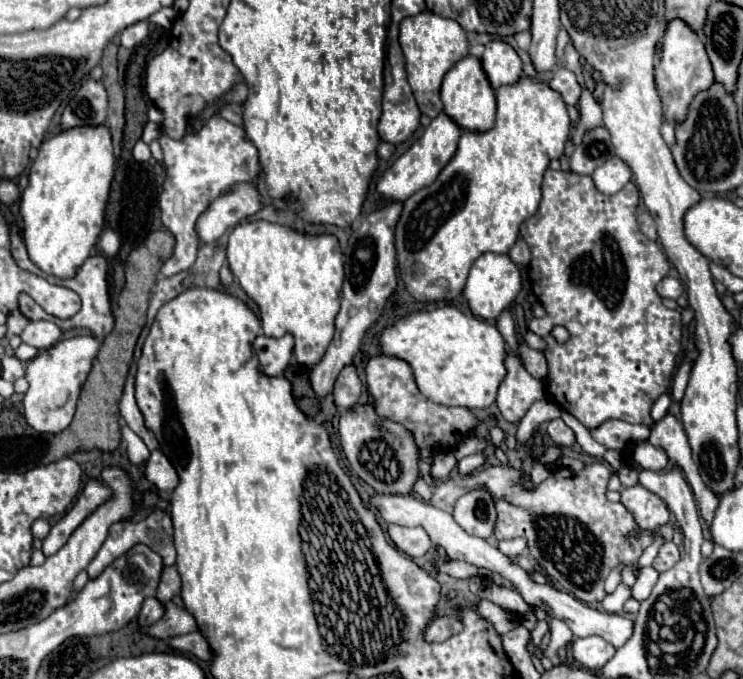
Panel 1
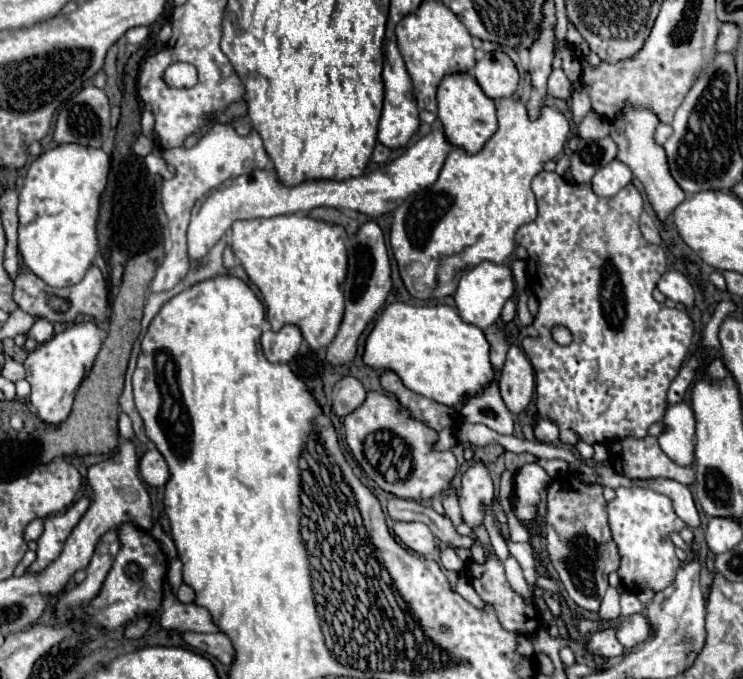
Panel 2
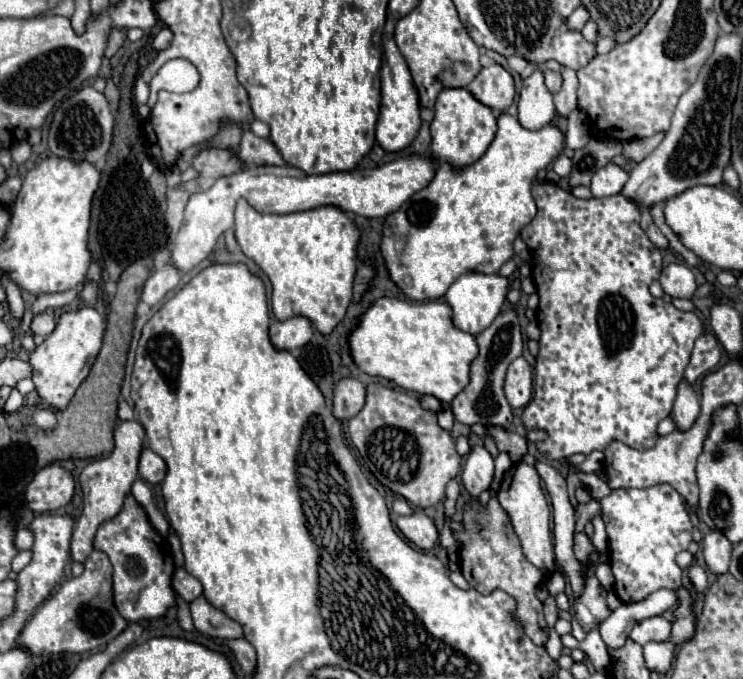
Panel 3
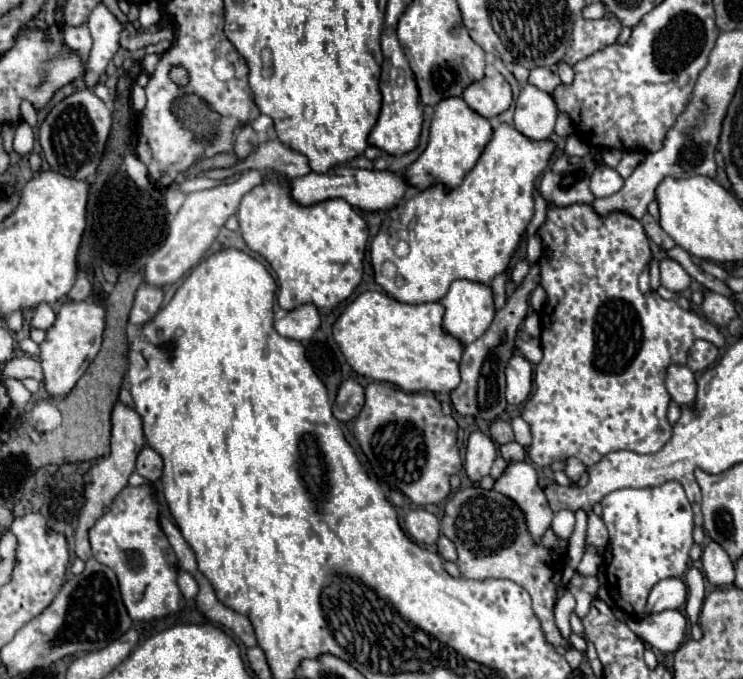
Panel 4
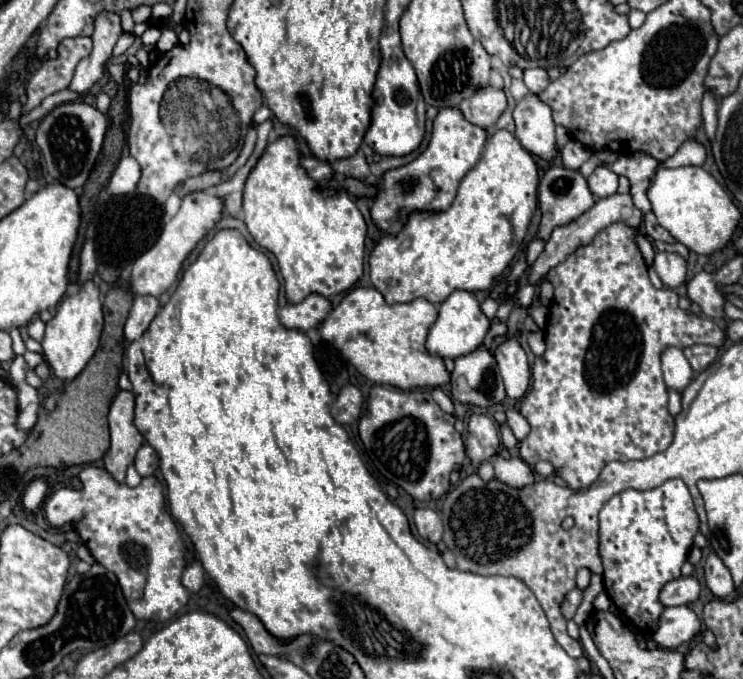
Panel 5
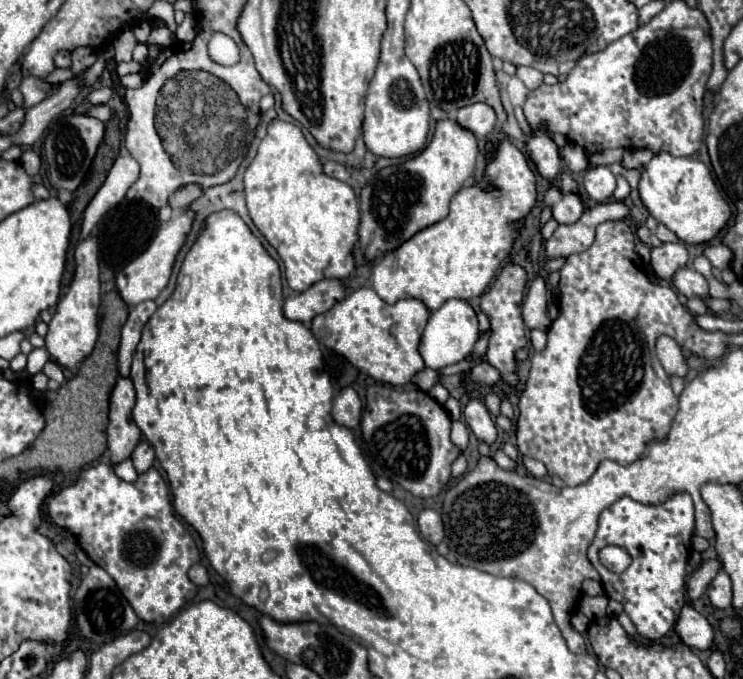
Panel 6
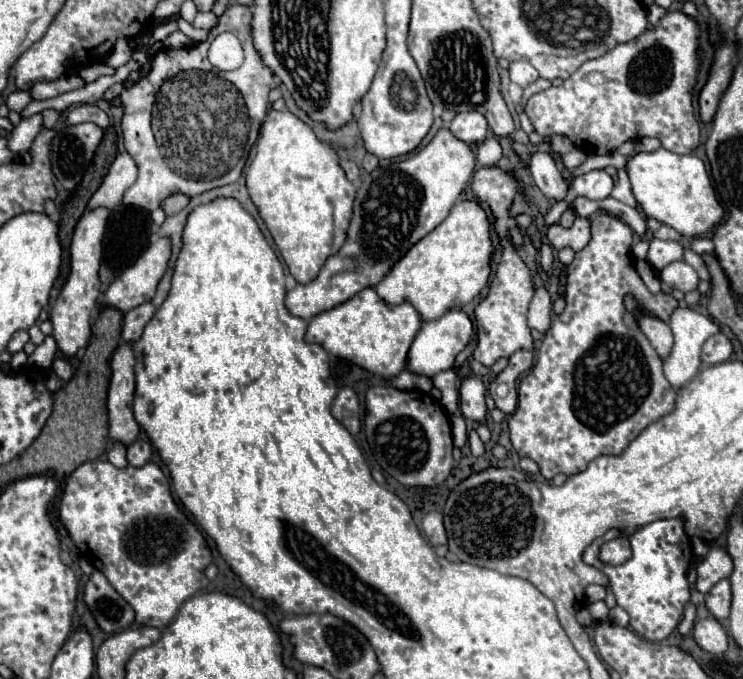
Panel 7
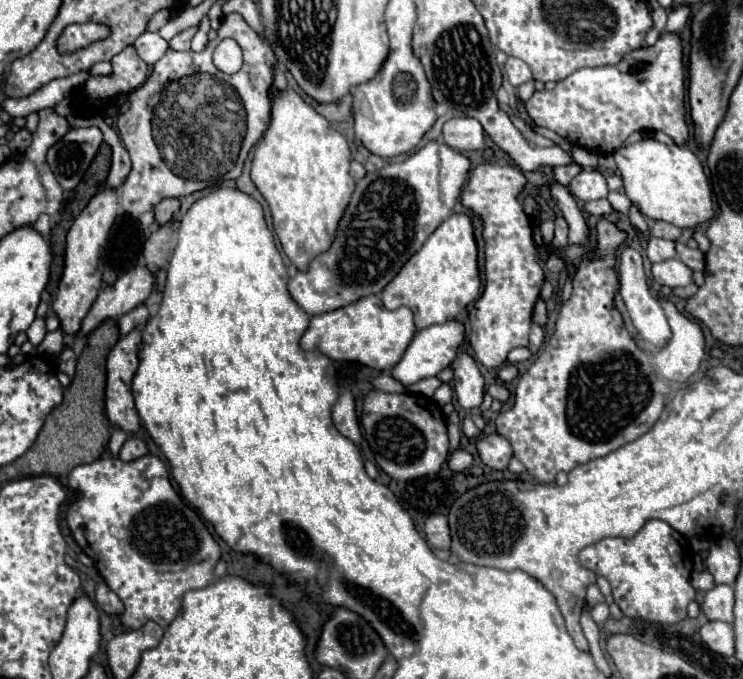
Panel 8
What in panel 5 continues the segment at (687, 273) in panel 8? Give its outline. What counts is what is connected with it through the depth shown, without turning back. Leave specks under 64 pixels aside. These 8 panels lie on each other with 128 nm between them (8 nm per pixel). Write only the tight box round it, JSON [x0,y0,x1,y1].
[688,272,724,318]

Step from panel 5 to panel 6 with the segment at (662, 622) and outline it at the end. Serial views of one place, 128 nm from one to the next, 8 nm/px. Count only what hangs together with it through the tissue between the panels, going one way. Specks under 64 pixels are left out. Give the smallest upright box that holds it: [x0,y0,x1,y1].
[674,606,714,650]

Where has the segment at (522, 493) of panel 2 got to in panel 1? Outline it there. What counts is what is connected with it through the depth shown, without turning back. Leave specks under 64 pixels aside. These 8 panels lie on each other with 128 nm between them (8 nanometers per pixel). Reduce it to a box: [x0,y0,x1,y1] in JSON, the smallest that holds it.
[530,464,550,484]

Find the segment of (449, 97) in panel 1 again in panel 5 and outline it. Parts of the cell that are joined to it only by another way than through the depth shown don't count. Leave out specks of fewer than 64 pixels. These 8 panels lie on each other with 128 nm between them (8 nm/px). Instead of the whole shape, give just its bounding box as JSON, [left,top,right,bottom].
[370,108,486,234]

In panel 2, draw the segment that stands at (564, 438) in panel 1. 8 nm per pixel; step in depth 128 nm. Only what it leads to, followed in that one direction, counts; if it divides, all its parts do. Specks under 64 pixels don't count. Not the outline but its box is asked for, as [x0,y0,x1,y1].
[534,420,560,444]

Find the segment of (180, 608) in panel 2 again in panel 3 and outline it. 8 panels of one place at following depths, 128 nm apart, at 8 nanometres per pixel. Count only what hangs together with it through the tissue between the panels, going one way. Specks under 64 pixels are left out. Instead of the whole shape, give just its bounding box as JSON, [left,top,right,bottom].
[190,596,242,638]

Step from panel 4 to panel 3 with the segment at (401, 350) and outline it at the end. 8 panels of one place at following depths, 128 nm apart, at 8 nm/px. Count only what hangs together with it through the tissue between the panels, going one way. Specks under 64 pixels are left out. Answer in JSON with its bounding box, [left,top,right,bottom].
[350,298,478,402]

